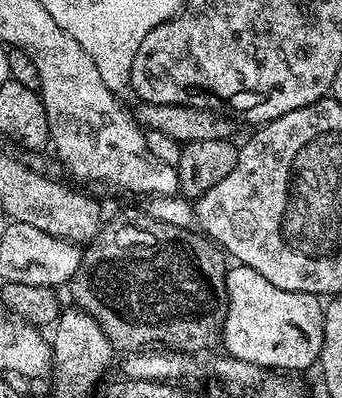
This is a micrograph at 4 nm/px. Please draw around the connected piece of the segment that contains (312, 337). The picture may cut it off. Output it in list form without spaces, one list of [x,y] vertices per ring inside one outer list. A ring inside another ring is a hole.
[[[235,263],[226,273],[228,310],[221,343],[237,360],[252,362],[257,368],[287,368],[298,372],[319,363],[324,342],[326,314],[319,297],[307,292],[289,292],[272,286],[264,274]]]

